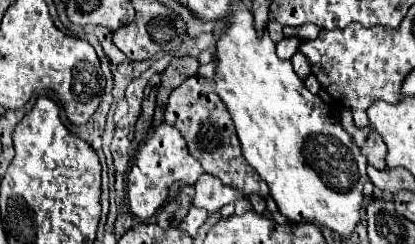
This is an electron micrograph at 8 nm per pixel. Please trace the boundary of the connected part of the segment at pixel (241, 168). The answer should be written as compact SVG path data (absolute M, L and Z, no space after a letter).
M191 76L189 80L185 80L185 84L181 84L181 88L175 88L175 92L169 96L169 102L165 108L165 122L169 122L171 126L175 126L181 132L181 136L187 142L189 154L201 162L201 166L207 174L213 174L223 184L237 188L245 198L249 198L251 194L257 194L261 198L269 196L267 184L245 162L233 120L231 120L229 112L225 110L225 106L221 104L219 96L215 96L211 80Z

